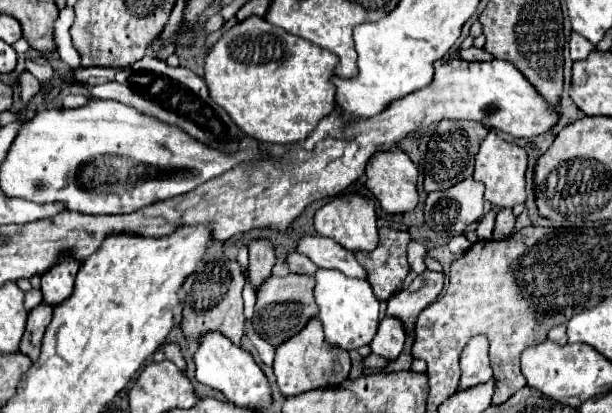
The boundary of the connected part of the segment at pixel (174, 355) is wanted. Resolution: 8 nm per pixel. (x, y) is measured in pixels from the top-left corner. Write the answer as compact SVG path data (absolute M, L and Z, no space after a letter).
M176 344L164 346L164 348L160 348L160 350L154 354L154 362L162 362L162 360L170 360L170 362L174 362L180 370L186 370L186 362L184 362L182 352L180 352L180 348L178 348Z

